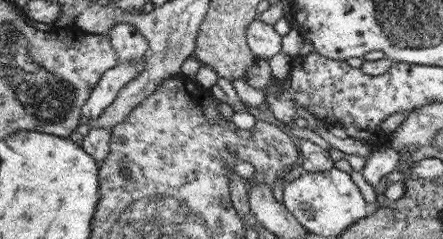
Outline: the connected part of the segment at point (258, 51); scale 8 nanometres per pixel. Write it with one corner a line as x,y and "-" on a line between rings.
255,19
245,28
245,41
249,46
249,54
256,60
271,59
282,50
283,37
275,31
275,27

